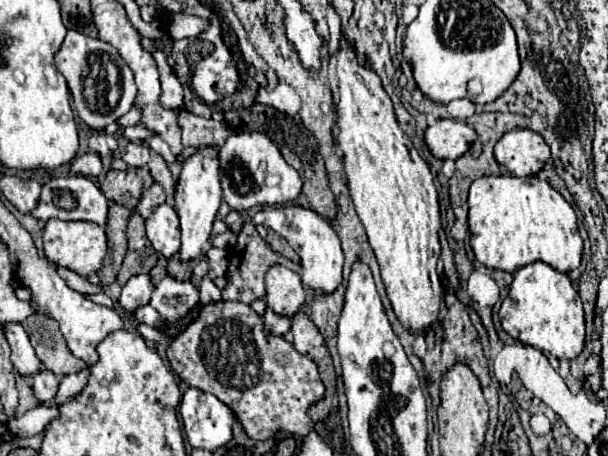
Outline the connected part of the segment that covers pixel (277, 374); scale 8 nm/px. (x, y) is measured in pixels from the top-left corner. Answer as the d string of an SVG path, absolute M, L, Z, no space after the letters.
M218 301L204 305L198 317L192 319L190 325L168 345L166 355L172 371L186 385L212 393L226 403L242 421L252 439L270 439L278 431L306 437L314 429L308 409L324 397L324 383L316 363L306 355L300 355L290 341L282 337L268 337L268 333L264 333L262 317L258 317L250 305L240 305L240 301Z

